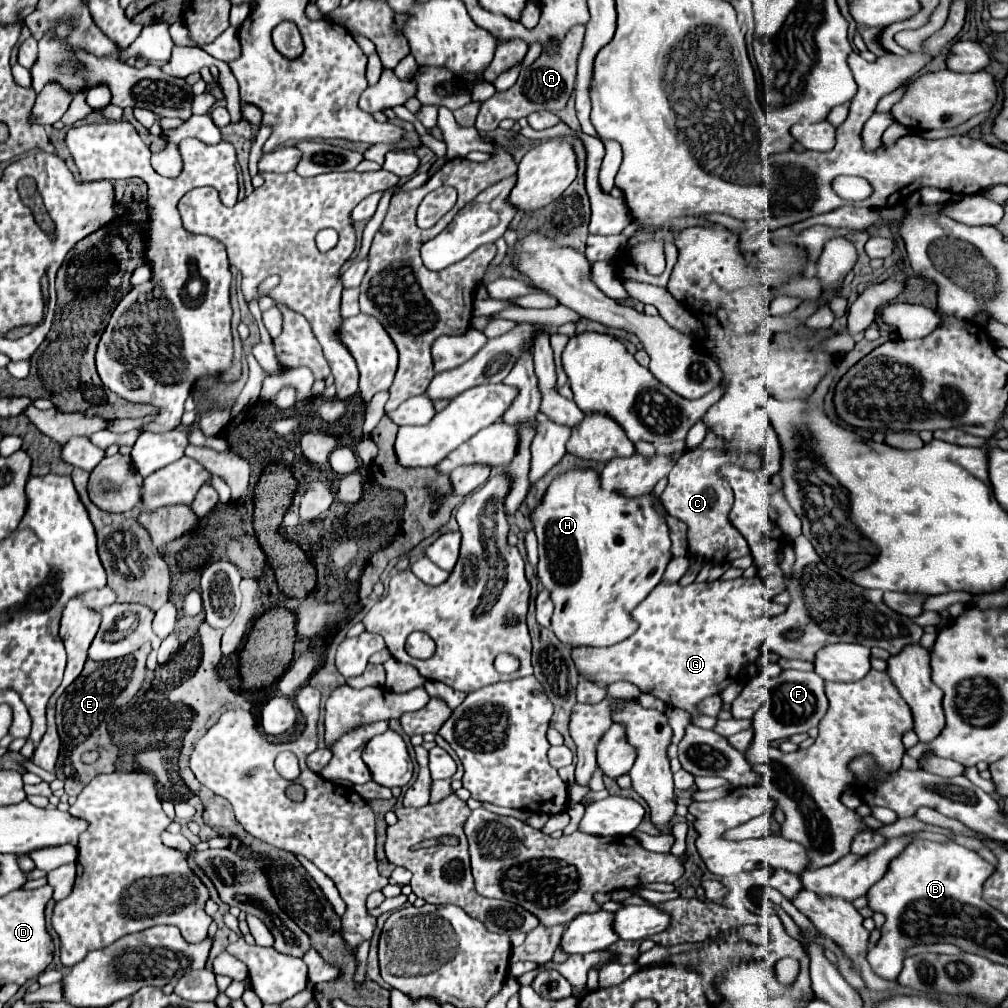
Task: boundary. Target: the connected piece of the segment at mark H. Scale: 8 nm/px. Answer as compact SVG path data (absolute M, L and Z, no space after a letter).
M577 468L563 472L547 488L541 506L533 512L533 526L539 538L537 576L555 604L551 628L563 644L571 648L613 646L639 628L631 612L661 582L661 576L671 560L667 526L663 524L663 514L653 506L657 500L659 498L655 494L639 500L627 500L623 496L615 496L613 492L603 492L595 470Z

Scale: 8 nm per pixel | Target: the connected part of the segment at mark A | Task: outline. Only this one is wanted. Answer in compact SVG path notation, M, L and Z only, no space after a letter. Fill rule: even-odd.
M573 26L565 34L565 38L559 40L555 52L549 52L549 48L545 52L541 52L541 56L529 68L521 70L513 88L509 88L505 92L497 92L495 96L491 96L487 102L481 104L475 128L479 132L491 132L505 118L519 120L519 118L529 116L531 112L539 112L539 110L549 110L549 112L563 110L575 88L575 72L577 72L575 64L577 64L579 48L583 46L583 36L585 36L585 26Z

